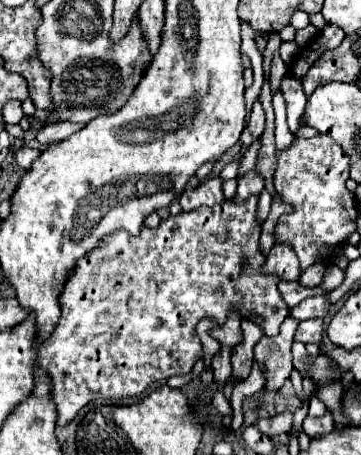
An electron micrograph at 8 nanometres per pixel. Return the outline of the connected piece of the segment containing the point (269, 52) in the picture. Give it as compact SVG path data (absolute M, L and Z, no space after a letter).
M270 33L267 43L267 47L263 53L263 69L264 69L264 78L270 79L270 69L271 69L271 60L274 52L279 49L282 40L279 36L279 33Z

